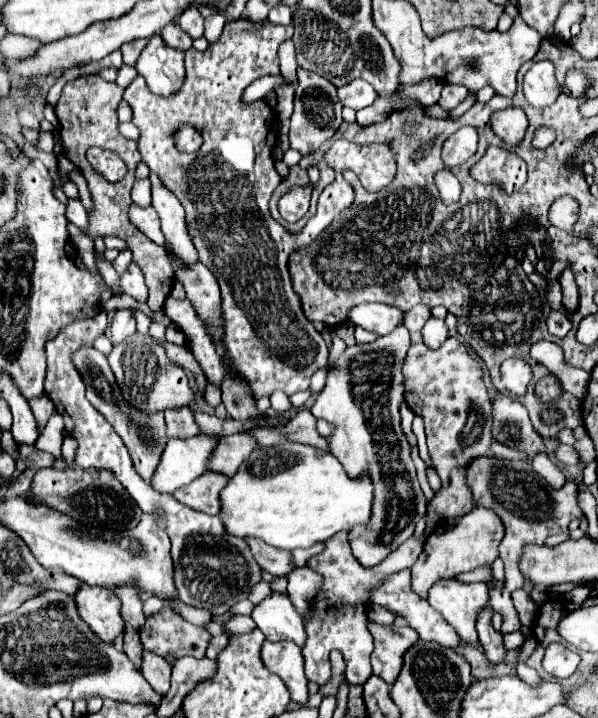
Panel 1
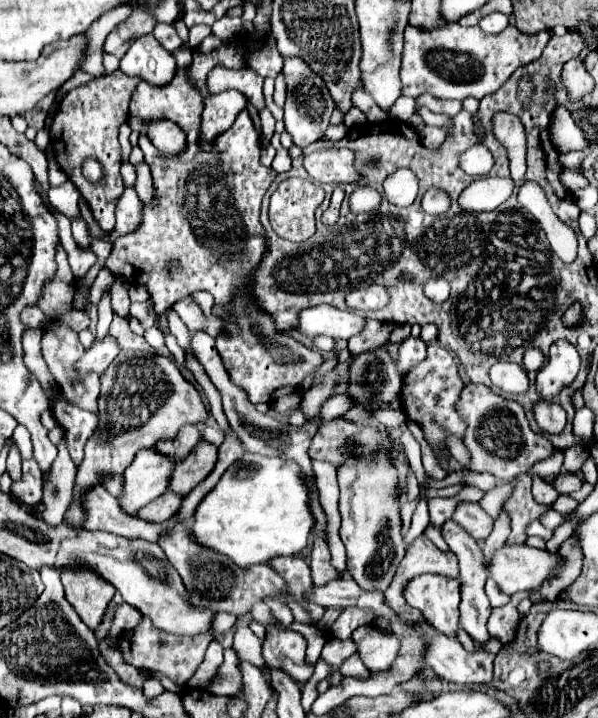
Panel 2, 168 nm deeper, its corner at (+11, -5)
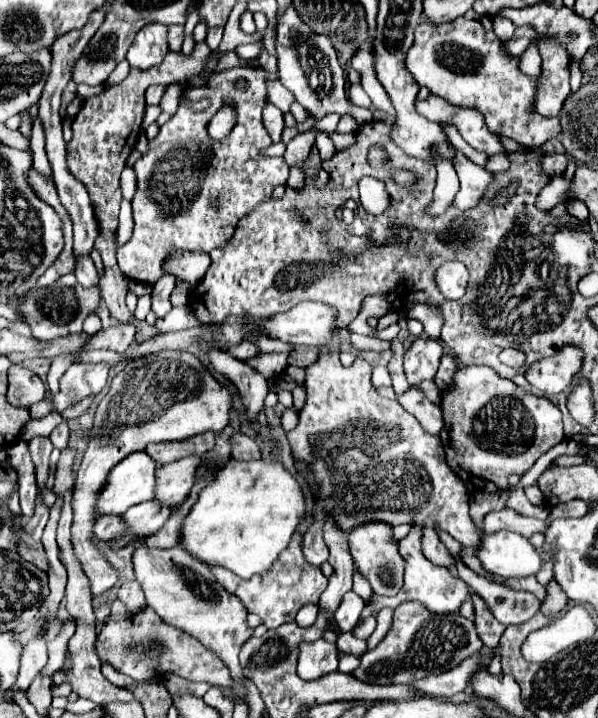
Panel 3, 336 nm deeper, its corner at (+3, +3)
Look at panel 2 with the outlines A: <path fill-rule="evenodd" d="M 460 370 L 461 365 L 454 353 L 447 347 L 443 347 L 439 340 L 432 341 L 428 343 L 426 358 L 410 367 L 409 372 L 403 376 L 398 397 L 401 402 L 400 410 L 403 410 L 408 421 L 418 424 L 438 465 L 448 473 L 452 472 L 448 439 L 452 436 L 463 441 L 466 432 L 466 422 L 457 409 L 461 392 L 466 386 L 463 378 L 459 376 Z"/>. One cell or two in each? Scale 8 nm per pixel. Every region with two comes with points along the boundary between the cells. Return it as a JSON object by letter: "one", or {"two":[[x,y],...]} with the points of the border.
{"A":"one"}

